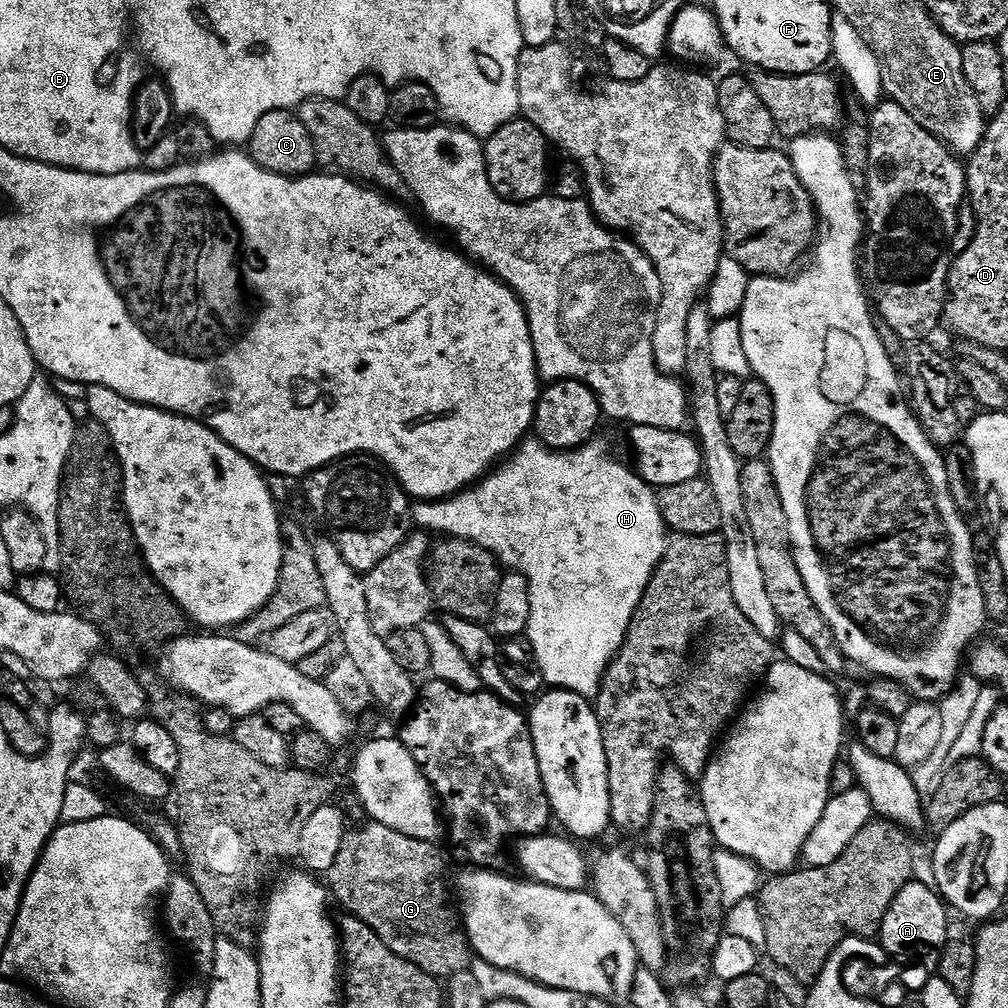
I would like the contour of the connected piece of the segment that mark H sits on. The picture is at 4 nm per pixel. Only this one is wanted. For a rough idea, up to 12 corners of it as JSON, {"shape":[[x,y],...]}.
{"shape":[[593,438],[525,439],[412,504],[530,590],[556,690],[595,697],[670,539]]}

